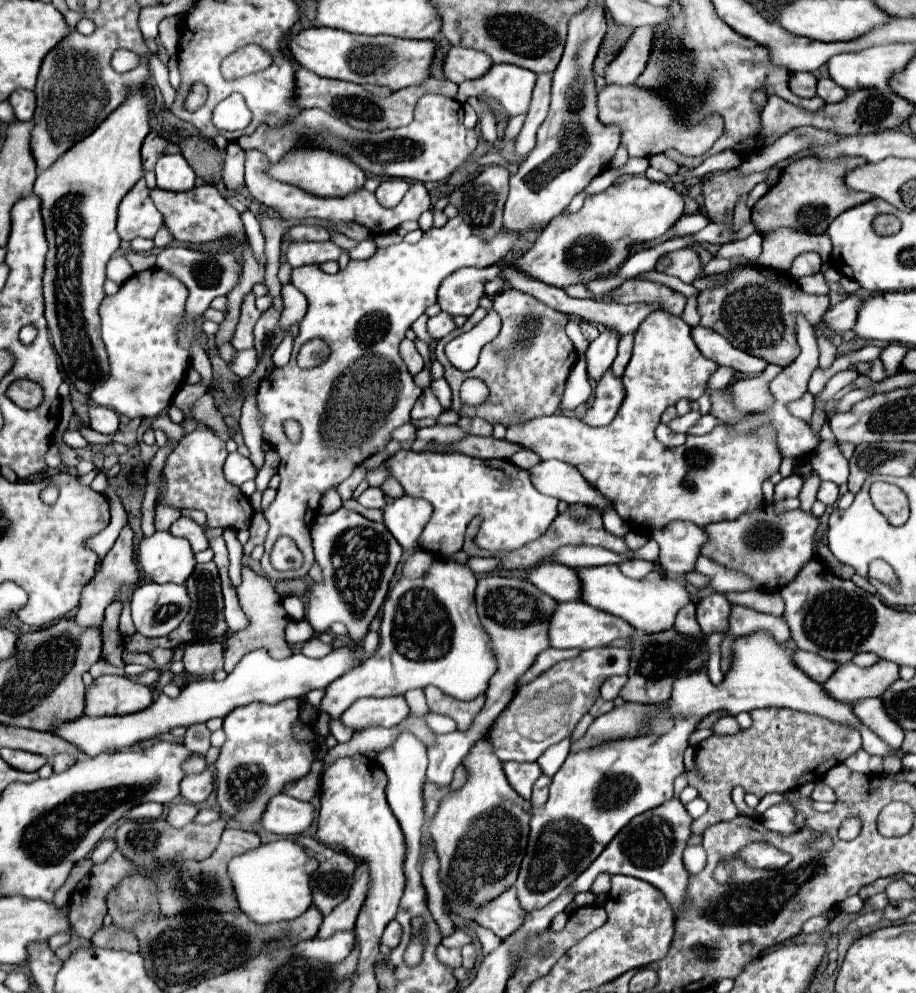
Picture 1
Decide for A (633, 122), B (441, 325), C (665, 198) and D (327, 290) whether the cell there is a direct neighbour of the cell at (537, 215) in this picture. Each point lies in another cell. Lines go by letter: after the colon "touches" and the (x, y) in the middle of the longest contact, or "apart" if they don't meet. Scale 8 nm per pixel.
A: touches (605, 123)
B: apart
C: touches (550, 220)
D: touches (511, 233)

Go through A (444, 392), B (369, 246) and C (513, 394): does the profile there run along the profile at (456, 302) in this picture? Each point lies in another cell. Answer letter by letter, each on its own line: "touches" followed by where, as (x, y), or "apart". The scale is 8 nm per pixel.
A: apart
B: apart
C: touches (473, 311)

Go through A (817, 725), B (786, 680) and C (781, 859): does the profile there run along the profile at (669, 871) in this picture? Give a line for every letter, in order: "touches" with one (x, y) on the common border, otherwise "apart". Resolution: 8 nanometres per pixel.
A: touches (690, 826)
B: touches (614, 838)
C: apart

